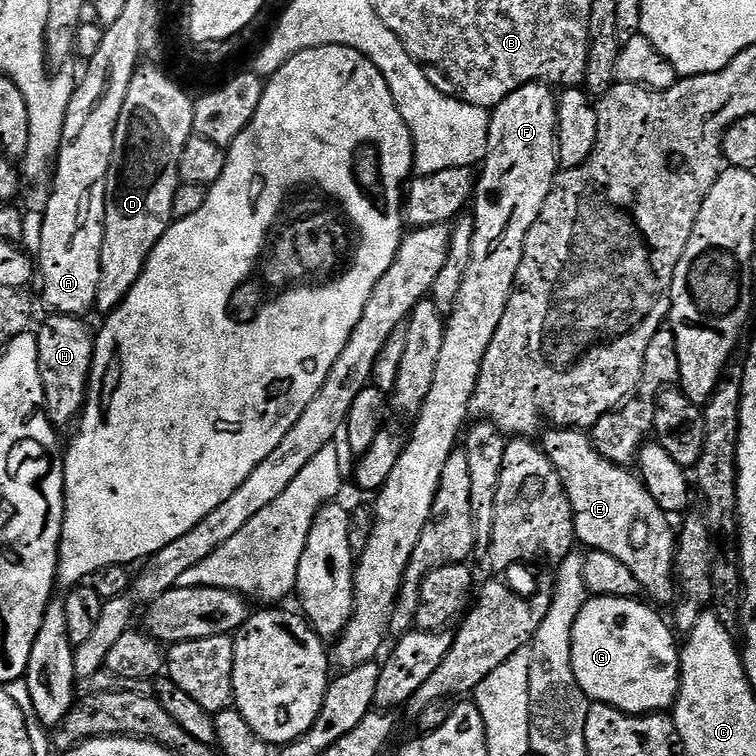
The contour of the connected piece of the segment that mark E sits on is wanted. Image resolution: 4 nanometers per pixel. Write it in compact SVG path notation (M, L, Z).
M549 427L543 433L542 447L556 468L568 495L577 541L585 549L597 548L604 556L618 558L630 566L641 589L656 600L674 592L674 553L678 536L668 529L669 517L650 498L644 482L625 465L610 462L592 445L592 437L579 428Z

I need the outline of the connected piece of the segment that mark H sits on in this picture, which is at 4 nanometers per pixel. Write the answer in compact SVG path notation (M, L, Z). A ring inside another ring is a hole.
M79 316L47 317L49 320L35 333L38 342L38 362L44 383L44 403L48 419L63 430L72 419L79 417L86 405L89 381L92 379L92 359L96 353L94 328Z

